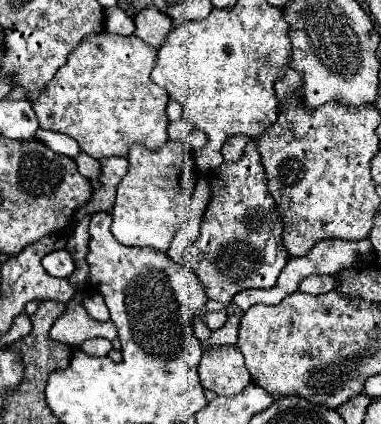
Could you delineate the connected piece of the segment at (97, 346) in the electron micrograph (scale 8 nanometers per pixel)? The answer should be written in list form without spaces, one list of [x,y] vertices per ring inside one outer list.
[[[92,338],[83,342],[80,348],[87,354],[101,356],[112,349],[112,344],[111,341],[105,338]]]

